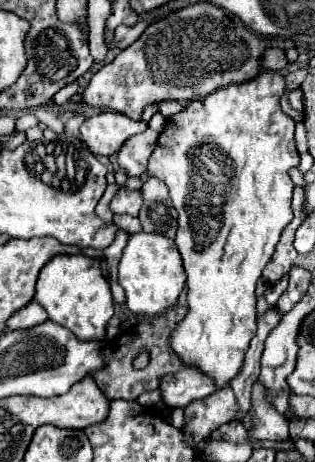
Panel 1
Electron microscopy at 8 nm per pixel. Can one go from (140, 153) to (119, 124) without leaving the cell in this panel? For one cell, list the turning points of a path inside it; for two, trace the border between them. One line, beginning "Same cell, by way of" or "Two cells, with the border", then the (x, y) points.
Two cells, with the border (116, 156), (122, 148), (124, 141), (128, 140), (128, 137), (143, 133), (149, 127)

